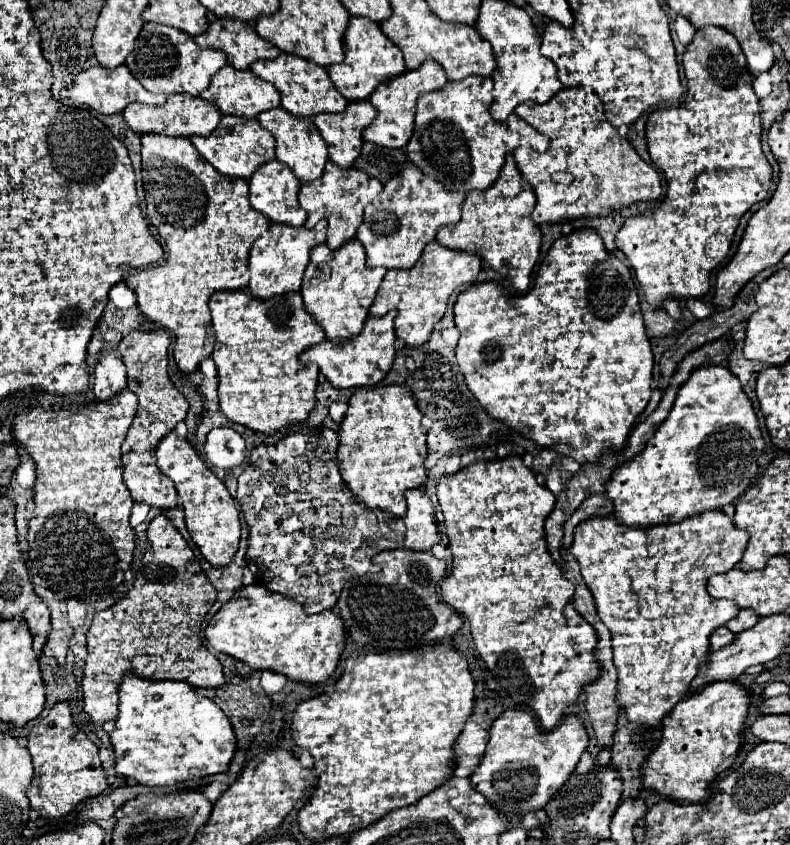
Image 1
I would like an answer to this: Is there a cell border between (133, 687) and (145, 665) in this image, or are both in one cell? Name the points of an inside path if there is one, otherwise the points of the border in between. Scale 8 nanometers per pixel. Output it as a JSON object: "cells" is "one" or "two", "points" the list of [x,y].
{"cells":"two","points":[[115,722],[119,712],[119,689],[123,679],[129,675],[146,680],[187,682],[196,689]]}

